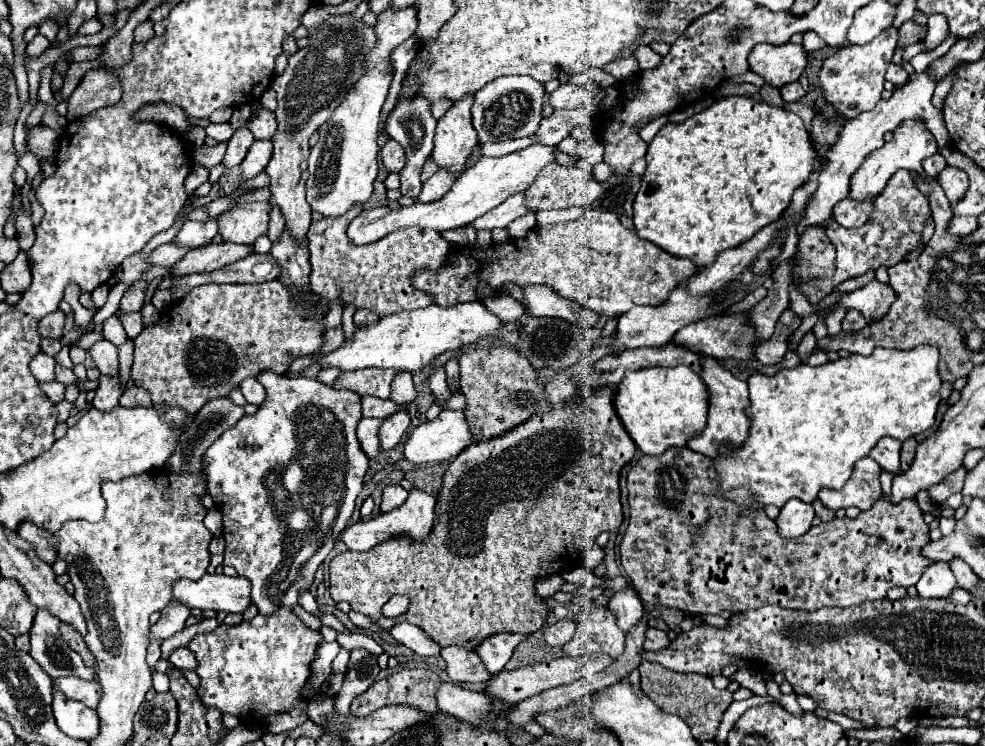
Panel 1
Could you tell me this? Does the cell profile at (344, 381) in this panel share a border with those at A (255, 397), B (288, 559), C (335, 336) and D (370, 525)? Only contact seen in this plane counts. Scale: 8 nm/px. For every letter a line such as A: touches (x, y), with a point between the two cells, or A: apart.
A: apart
B: touches (347, 389)
C: apart
D: apart

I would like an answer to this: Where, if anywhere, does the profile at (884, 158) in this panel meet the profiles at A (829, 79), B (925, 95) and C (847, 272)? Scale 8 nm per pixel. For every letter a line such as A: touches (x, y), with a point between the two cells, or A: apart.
A: apart
B: touches (925, 127)
C: touches (889, 179)

